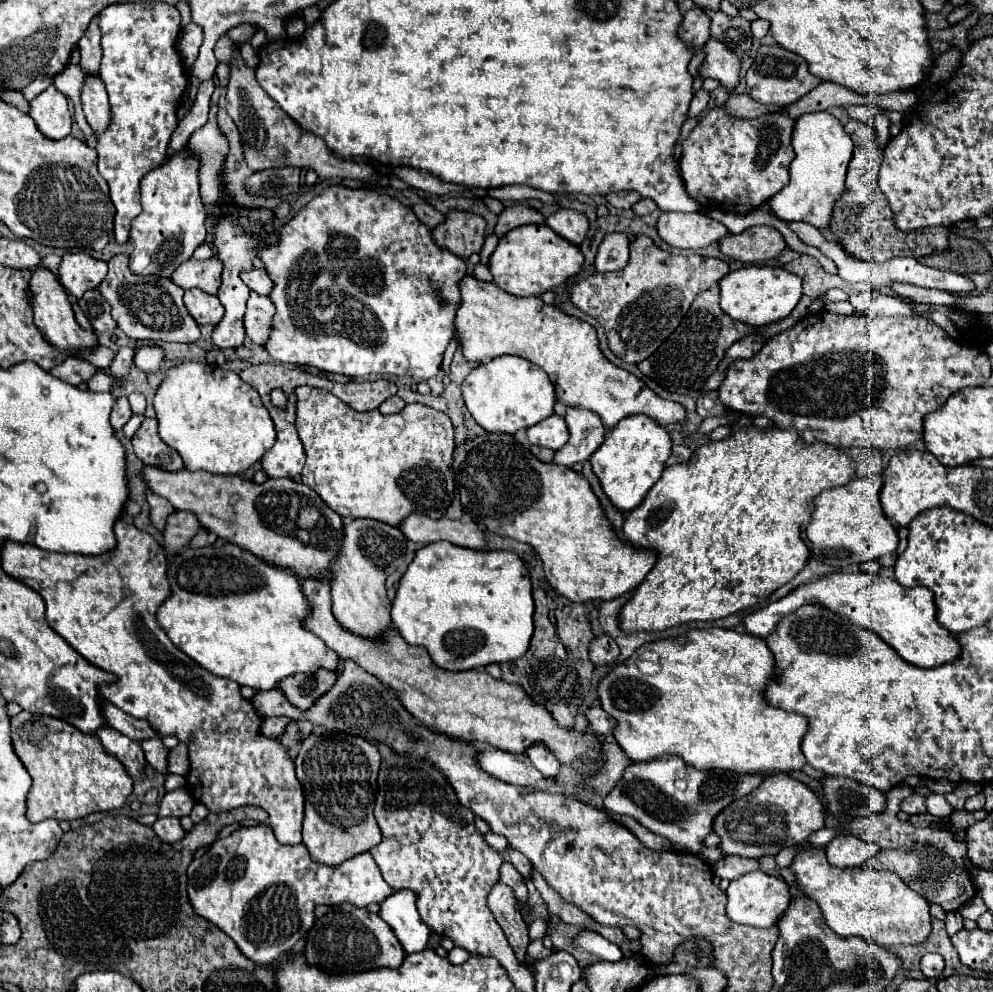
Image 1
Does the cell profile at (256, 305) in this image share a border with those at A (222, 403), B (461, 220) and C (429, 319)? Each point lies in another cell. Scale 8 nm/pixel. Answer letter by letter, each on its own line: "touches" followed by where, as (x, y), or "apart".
A: apart
B: apart
C: touches (272, 319)

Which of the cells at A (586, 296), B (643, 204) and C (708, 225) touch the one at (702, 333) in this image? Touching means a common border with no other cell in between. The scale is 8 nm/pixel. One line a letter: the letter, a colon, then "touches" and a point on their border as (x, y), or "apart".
A: touches (679, 322)
B: apart
C: apart

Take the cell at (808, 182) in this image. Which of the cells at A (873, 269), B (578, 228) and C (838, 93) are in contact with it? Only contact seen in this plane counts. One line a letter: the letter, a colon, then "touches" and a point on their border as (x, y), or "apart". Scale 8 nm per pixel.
A: touches (805, 223)
B: apart
C: touches (811, 111)

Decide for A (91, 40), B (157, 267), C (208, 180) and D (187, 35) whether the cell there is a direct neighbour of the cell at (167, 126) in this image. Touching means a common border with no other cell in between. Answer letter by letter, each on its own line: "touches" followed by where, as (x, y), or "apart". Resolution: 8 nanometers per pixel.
A: touches (100, 44)
B: touches (140, 196)
C: apart
D: touches (178, 51)

